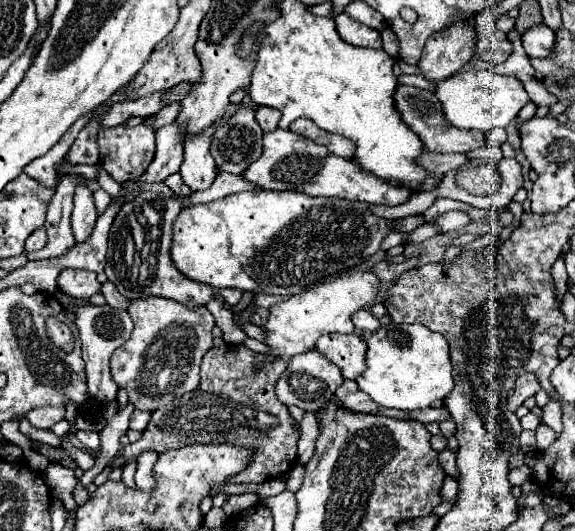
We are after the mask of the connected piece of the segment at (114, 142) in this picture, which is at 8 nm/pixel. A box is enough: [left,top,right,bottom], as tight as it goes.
[97,124,155,184]

